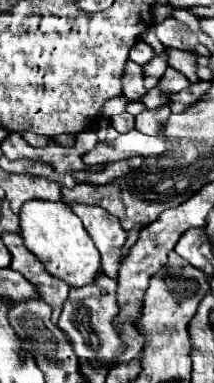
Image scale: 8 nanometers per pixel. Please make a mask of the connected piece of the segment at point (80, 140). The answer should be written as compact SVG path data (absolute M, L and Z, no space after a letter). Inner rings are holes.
M81 132L81 134L77 134L77 144L75 144L75 148L87 152L87 150L95 148L95 142L99 142L95 132ZM91 140L93 140L93 142L91 142Z

